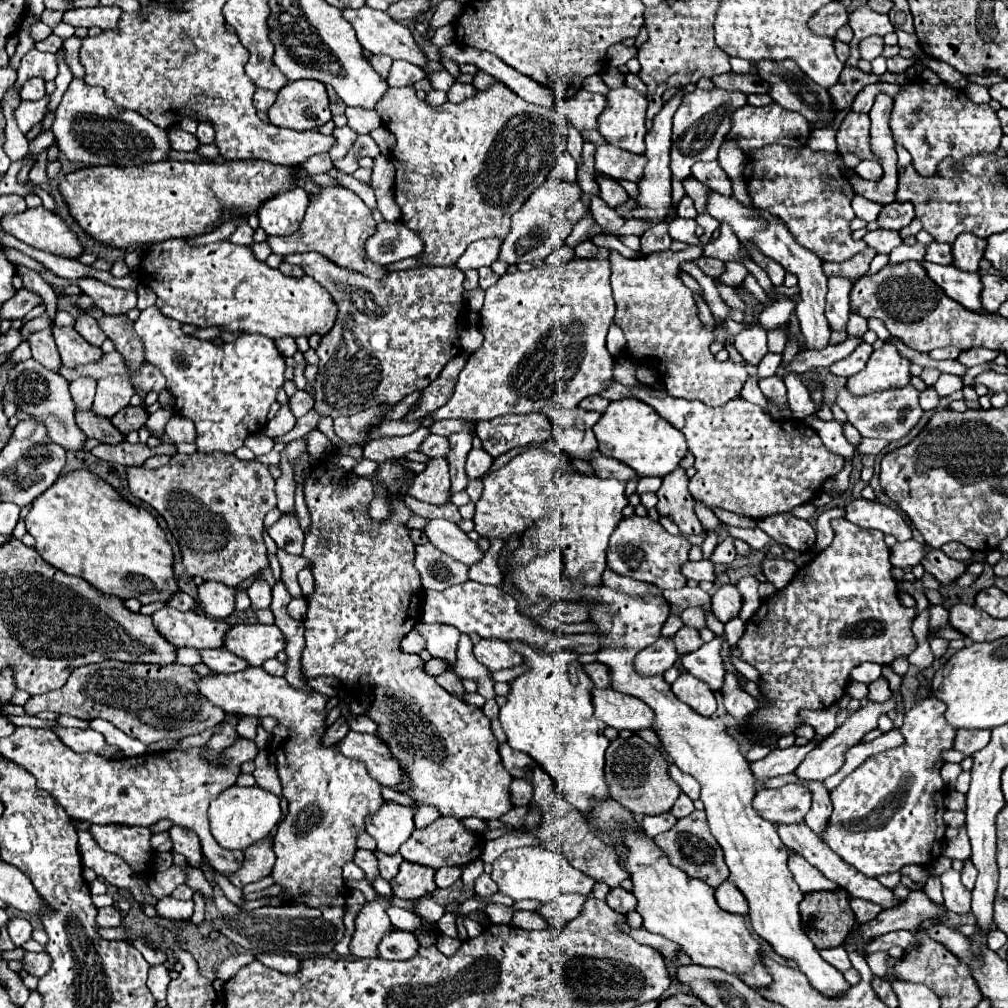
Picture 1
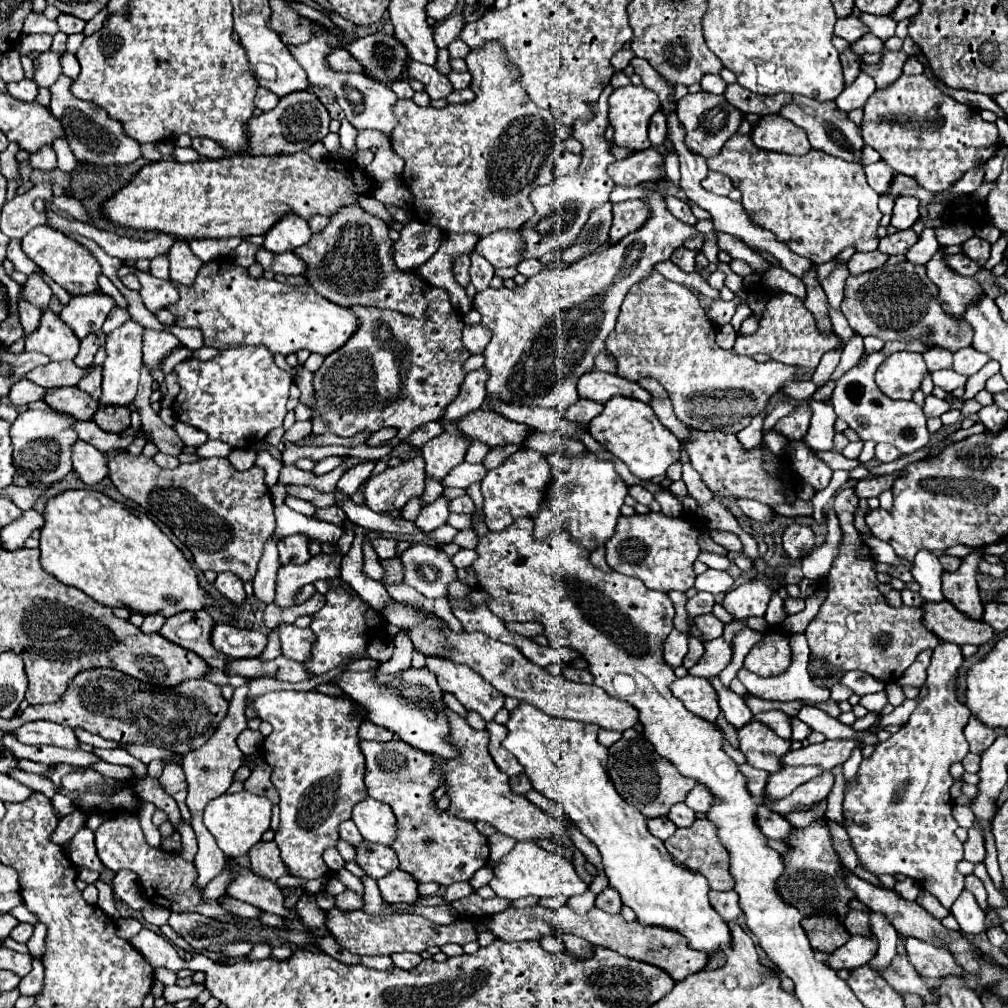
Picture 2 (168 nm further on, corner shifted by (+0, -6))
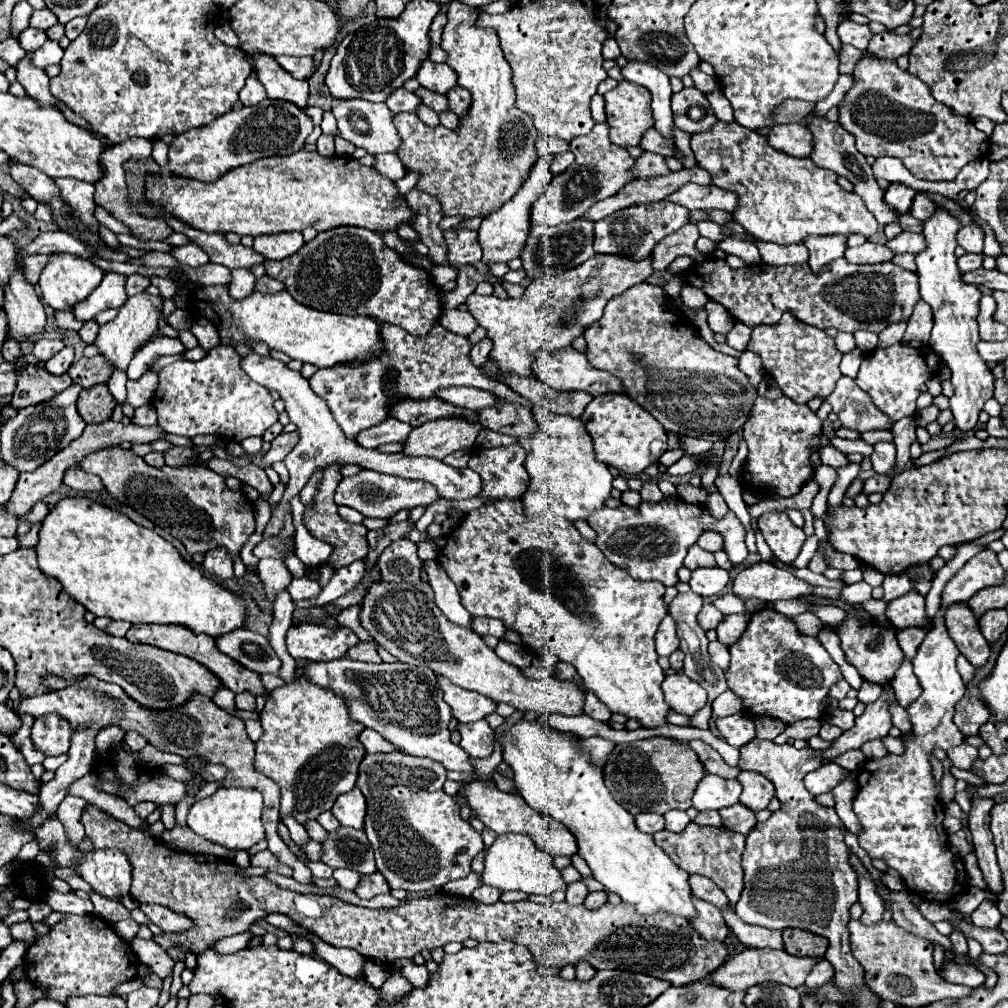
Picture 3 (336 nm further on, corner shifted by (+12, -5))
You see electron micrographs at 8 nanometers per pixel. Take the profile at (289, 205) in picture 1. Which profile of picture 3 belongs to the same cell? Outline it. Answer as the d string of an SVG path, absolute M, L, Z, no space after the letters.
M281 232L281 234L271 234L271 236L255 236L253 248L267 256L269 260L283 260L291 254L295 254L303 246L303 236L301 232Z

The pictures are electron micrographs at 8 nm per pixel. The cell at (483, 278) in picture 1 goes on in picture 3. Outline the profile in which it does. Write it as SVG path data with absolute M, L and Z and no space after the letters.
M445 230L445 240L449 246L449 262L453 266L475 266L481 260L481 248L477 242L477 232L473 230Z

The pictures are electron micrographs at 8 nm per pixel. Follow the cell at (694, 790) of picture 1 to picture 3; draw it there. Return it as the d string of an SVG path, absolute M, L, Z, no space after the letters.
M705 774L693 794L691 806L699 812L721 810L725 806L737 804L741 794L741 784L737 780L723 780L713 774Z

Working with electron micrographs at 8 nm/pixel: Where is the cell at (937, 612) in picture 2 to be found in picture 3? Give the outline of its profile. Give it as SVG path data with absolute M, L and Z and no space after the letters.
M915 590L889 602L887 620L899 630L913 628L913 626L915 628L931 628L933 626L933 620L925 614L925 598Z

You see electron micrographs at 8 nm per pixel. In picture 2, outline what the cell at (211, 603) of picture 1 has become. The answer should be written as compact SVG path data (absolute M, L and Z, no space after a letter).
M219 573L215 579L215 587L231 603L243 603L243 599L245 599L243 581L239 581L239 577L235 577L233 573Z

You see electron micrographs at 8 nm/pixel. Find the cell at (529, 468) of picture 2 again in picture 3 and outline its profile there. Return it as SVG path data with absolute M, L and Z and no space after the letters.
M513 444L489 450L477 448L471 452L467 466L483 480L479 496L487 498L487 504L493 504L495 500L517 500L523 496L529 486L529 476L523 462L523 446Z

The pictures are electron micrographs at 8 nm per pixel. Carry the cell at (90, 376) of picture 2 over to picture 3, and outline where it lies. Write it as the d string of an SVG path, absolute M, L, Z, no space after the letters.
M97 354L95 358L81 358L75 364L71 364L69 376L73 378L75 384L87 390L107 382L111 376L111 366L107 364L107 360L103 360L103 356Z

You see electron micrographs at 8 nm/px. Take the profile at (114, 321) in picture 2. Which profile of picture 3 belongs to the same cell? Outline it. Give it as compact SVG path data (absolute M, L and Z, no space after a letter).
M89 320L89 322L87 322L87 324L83 324L83 328L79 330L81 338L83 338L87 344L91 344L91 342L95 340L97 332L99 332L99 324L97 324L95 320Z

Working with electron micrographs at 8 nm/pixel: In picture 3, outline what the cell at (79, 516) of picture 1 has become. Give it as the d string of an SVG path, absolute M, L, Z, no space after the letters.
M81 496L59 500L41 524L35 550L41 572L59 580L65 592L95 616L109 616L131 624L183 624L195 634L203 632L213 638L243 626L245 604L235 594L221 588L211 578L205 578L197 568L191 568L175 546L157 532L135 524L119 510L111 510L97 500Z

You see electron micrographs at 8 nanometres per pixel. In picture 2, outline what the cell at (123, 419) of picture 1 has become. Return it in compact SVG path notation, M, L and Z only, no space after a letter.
M99 405L93 421L109 433L121 433L131 425L131 411L123 405Z

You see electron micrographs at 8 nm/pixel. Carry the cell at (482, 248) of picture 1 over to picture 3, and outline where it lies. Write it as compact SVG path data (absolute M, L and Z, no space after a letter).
M551 154L549 156L541 156L537 160L537 164L533 166L531 174L527 176L527 180L523 182L523 188L519 190L517 196L513 196L507 204L503 204L503 208L499 208L499 212L495 212L493 216L487 216L487 220L481 222L479 228L479 246L483 250L483 262L485 264L495 264L495 262L509 262L513 258L519 258L523 252L523 244L527 242L529 236L529 210L531 204L535 200L535 196L539 196L539 192L543 192L543 188L547 186L547 182L551 182Z

